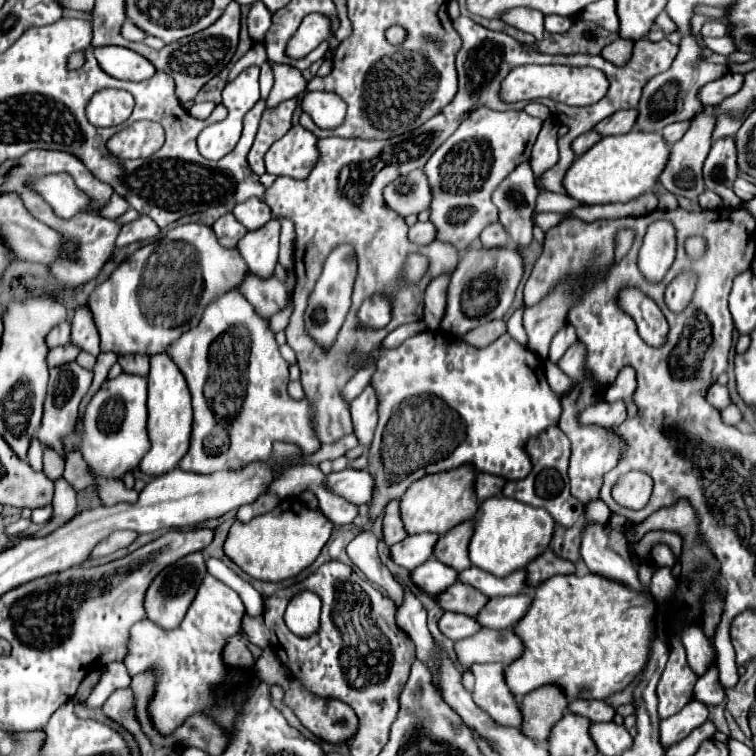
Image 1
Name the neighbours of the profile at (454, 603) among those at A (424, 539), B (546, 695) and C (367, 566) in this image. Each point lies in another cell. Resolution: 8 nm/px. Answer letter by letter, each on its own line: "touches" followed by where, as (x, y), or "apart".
A: apart
B: apart
C: apart

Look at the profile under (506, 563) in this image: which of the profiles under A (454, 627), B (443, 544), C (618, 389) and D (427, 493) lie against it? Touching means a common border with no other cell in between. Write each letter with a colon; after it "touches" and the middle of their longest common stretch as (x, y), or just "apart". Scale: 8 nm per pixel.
A: apart
B: touches (468, 544)
C: apart
D: touches (478, 510)

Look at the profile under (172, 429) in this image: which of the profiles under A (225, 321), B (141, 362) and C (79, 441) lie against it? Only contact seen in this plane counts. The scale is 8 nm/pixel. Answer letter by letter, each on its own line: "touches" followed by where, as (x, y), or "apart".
A: touches (191, 403)
B: touches (149, 366)
C: touches (147, 422)

